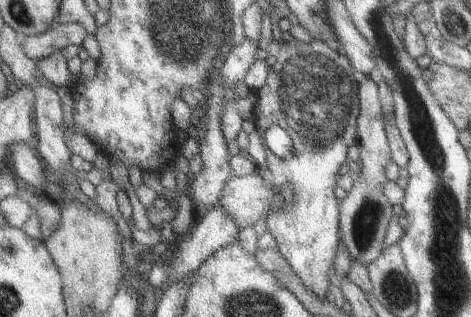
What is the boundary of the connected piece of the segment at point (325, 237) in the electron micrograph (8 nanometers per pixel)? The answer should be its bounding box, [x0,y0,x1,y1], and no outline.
[255,39,366,301]

